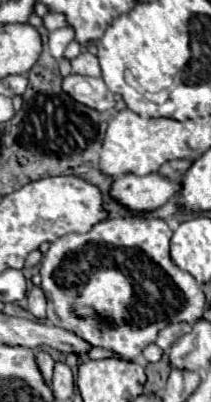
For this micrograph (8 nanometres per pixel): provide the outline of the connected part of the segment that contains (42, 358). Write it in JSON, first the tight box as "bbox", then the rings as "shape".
{"bbox":[36,353,54,385],"shape":[[[36,353],[36,363],[38,363],[38,369],[40,369],[46,385],[50,385],[52,369],[54,369],[54,359],[48,353]]]}

